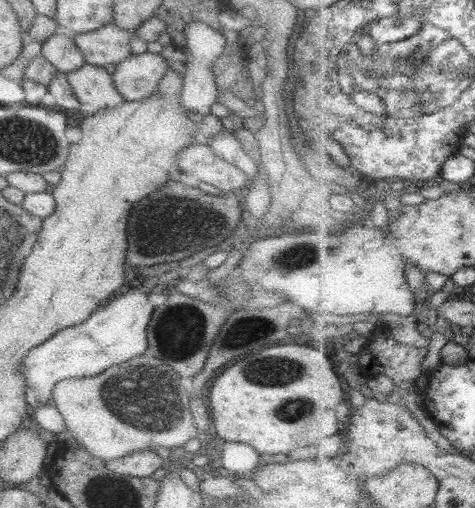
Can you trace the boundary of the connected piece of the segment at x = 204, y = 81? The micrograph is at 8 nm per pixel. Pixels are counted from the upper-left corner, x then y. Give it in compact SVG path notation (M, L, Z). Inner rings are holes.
M193 18L185 24L183 33L186 39L187 50L183 50L186 61L180 67L183 69L183 91L181 99L184 107L198 119L209 117L213 105L218 97L217 84L212 71L214 61L224 52L227 42L222 34L211 27L208 20L196 21Z

